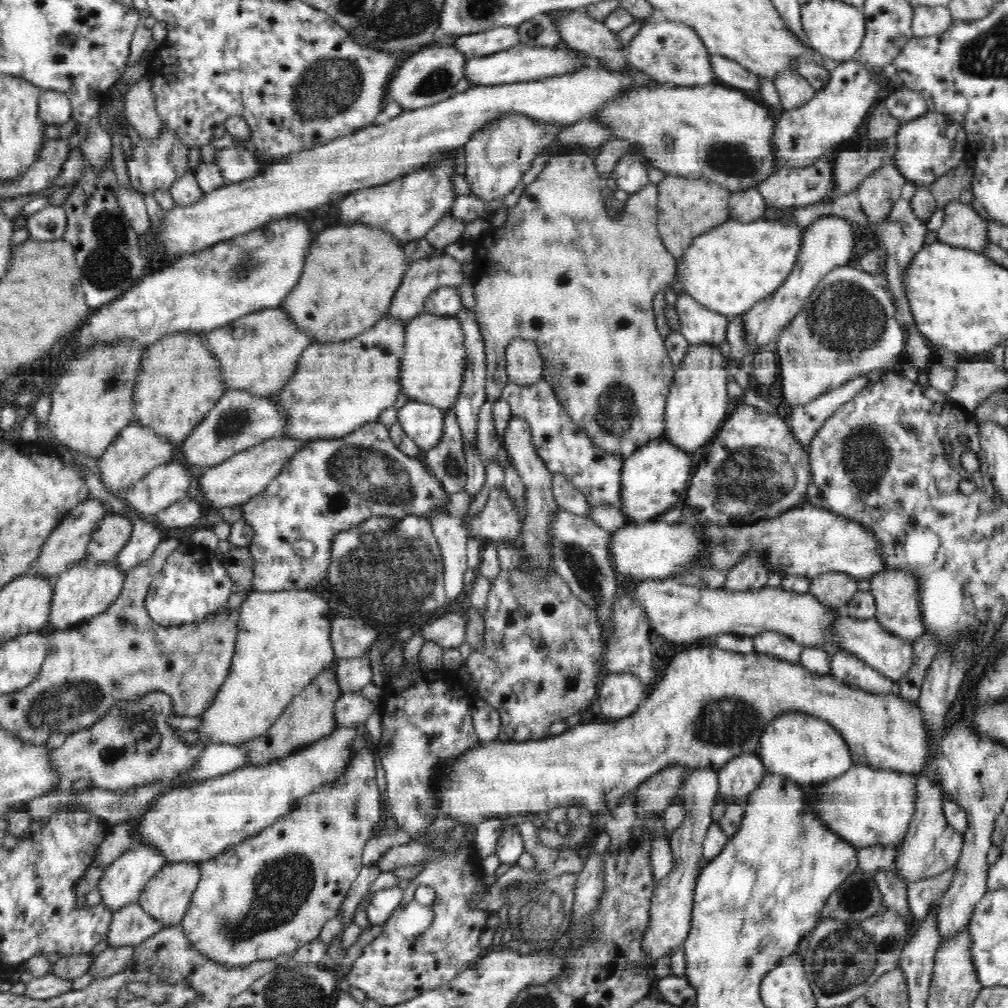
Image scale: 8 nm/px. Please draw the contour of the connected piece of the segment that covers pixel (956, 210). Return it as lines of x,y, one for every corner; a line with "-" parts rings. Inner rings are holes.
952,200
944,208
945,216
938,230
938,240
948,246
966,248
977,253
987,250
988,222
971,205

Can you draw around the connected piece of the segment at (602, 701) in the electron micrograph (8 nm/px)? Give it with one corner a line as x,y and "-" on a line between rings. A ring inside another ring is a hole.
609,673
599,686
597,703
608,721
622,721
631,717
644,699
644,684
640,678
630,673

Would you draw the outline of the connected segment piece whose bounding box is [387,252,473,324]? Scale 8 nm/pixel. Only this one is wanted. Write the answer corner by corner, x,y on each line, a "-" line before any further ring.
445,252
419,258
409,264
408,270
389,306
387,318
396,320
399,324
406,324
406,322
424,313
425,302
430,293
442,287
462,286
462,284
468,284
469,281
473,284
473,278
468,278
468,275
462,270
461,263

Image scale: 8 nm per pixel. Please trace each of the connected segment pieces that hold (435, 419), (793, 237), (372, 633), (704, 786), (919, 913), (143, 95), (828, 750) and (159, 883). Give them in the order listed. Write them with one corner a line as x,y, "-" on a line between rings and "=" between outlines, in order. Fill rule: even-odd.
408,400
397,410
397,422
405,434
416,443
417,448
432,450
443,438
444,413
436,406
=
730,218
718,227
686,250
686,256
676,262
675,277
684,292
708,310
736,316
748,312
788,278
804,237
798,224
764,219
742,223
=
336,616
331,627
332,647
338,660
352,661
353,659
366,659
370,654
370,649
376,648
379,633
372,628
367,621
358,616
340,618
=
711,768
700,770
688,770
685,776
685,781
683,782
683,792
681,796
681,801
686,809
686,818
682,822
682,826
679,826
676,830
672,831
669,838
669,843
671,846
671,851
673,858
675,859
675,864
670,873
668,873
664,878
658,880
655,883
655,889
653,890
651,907
650,907
650,924
644,933
642,938
642,949
646,953
646,965
652,970
655,962
664,955
674,954
677,950
682,948
681,942
686,940
688,933
691,929
692,922
692,910
693,910
693,898
695,884
699,875
700,861
703,856
702,841
704,840
706,831
713,821
710,815
710,808
716,802
719,794
718,786
718,770
711,770
=
956,865
947,868
939,875
922,879
907,884
908,907
910,907
910,916
913,919
923,921
930,912
932,906
936,906
952,884
952,878
956,874
=
144,75
127,90
125,117
139,136
146,140
156,140
163,121
156,113
156,99
149,78
150,75
=
790,714
779,717
772,721
771,726
766,729
760,741
757,757
763,762
765,774
771,774
785,778
793,784
801,786
818,786
825,784
836,777
842,776
854,765
853,755
850,746
842,738
842,735
834,729
828,722
821,721
820,718
806,717
804,715
=
194,863
166,864
152,877
138,904
145,914
162,921
164,926
178,925
191,903
191,896
200,880

